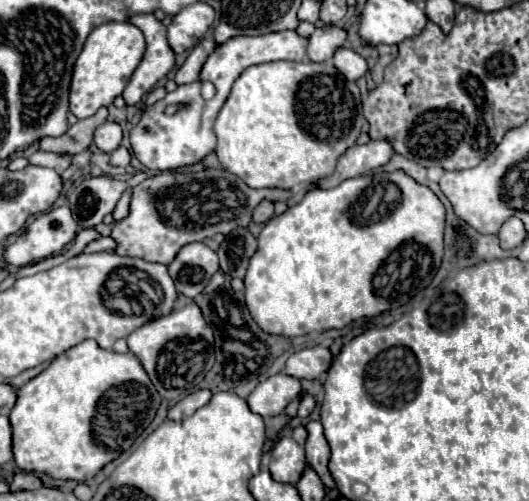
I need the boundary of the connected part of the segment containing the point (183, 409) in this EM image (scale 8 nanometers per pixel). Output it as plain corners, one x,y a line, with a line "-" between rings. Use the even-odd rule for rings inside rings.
202,389
202,391
196,391
192,395
186,395
182,401
178,401
170,411
168,411
168,419
172,421
180,421
184,417
190,417
196,409
204,407
208,401
210,401
212,393
208,389

